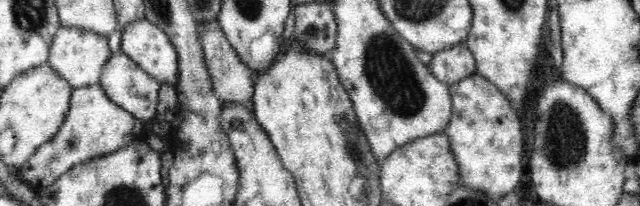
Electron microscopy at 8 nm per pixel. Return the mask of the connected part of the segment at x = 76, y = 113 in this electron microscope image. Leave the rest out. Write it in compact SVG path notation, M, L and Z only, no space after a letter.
M99 83L73 88L69 110L58 133L34 151L34 155L22 165L19 177L32 188L51 187L62 173L70 171L74 166L94 157L100 157L100 155L114 153L130 145L134 140L143 136L144 125L145 122L134 117L129 111L118 107L106 95Z

